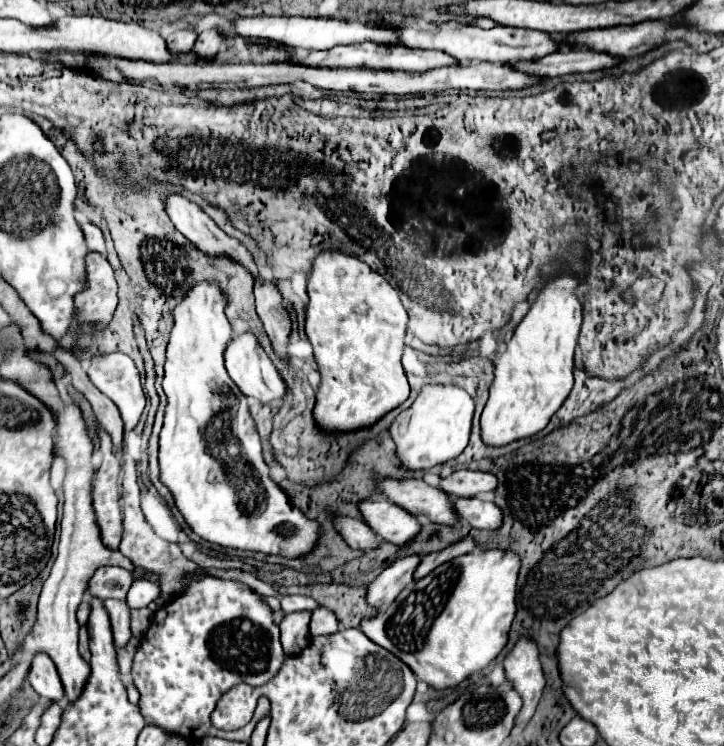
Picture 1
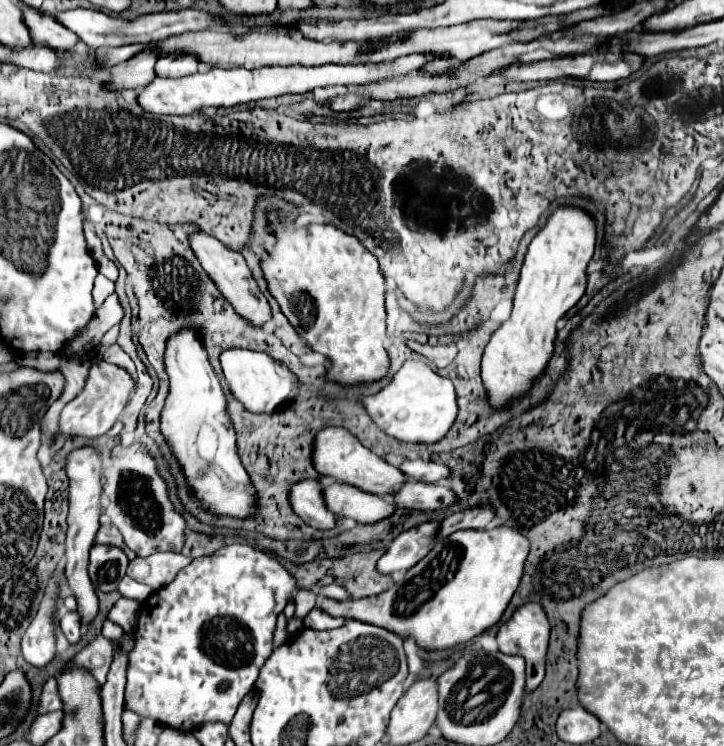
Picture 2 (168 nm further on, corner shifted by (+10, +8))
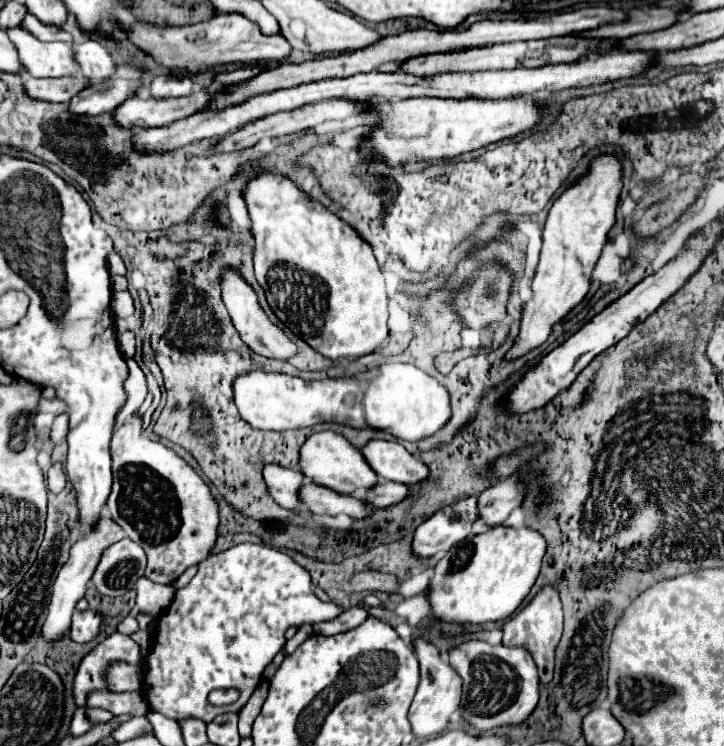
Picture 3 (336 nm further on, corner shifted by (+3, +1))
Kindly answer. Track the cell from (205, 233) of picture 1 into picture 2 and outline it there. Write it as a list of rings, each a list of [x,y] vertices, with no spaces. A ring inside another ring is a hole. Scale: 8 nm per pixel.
[[[196,232],[192,234],[192,250],[196,254],[196,258],[200,260],[202,268],[206,270],[206,274],[214,280],[214,284],[220,288],[220,294],[230,302],[230,306],[234,308],[234,312],[238,316],[242,316],[248,324],[252,326],[264,326],[272,314],[270,314],[270,306],[266,302],[266,298],[262,296],[262,292],[258,290],[256,280],[252,278],[250,268],[246,266],[246,260],[240,252],[220,244],[220,240],[204,234],[204,232]]]

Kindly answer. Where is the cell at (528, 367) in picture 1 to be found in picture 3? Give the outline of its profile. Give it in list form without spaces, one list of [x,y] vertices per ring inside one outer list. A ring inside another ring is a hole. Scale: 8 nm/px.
[[[603,155],[591,163],[589,173],[569,187],[551,207],[543,227],[543,247],[533,279],[533,297],[523,307],[519,335],[507,351],[507,359],[519,359],[529,351],[541,347],[553,325],[559,323],[573,307],[577,307],[589,293],[591,273],[607,243],[607,233],[615,223],[615,209],[621,191],[621,165],[615,157]]]

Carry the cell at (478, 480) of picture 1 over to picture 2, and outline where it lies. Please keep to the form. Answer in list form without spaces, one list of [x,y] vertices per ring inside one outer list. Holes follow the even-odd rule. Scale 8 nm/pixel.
[[[404,460],[400,464],[400,470],[404,472],[404,476],[412,476],[418,482],[438,482],[438,480],[446,480],[448,478],[448,466],[444,464],[436,464],[432,460]]]

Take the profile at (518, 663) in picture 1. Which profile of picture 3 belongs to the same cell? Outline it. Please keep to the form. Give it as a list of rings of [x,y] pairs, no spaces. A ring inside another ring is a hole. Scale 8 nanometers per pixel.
[[[545,587],[535,595],[535,599],[523,607],[517,615],[505,621],[503,625],[503,645],[505,647],[527,647],[531,653],[537,671],[539,671],[539,681],[547,685],[553,679],[553,657],[555,657],[555,647],[561,639],[563,633],[563,611],[561,611],[561,601],[555,589]]]

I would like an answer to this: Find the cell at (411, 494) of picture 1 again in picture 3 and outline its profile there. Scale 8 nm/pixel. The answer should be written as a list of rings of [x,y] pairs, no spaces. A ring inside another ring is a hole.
[[[335,431],[313,433],[301,447],[299,455],[301,455],[299,457],[301,473],[307,479],[311,479],[323,487],[329,487],[337,493],[353,495],[355,491],[369,491],[379,483],[379,477],[375,475],[375,471],[371,471],[371,465],[367,465],[367,461],[363,459],[363,453],[357,447],[353,447],[343,435],[339,435]]]

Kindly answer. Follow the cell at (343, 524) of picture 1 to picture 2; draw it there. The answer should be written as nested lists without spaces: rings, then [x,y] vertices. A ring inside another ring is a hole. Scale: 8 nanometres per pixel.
[[[300,480],[292,484],[288,500],[292,504],[292,510],[312,528],[330,530],[336,524],[336,516],[330,514],[324,508],[324,500],[320,496],[320,484],[318,480]]]

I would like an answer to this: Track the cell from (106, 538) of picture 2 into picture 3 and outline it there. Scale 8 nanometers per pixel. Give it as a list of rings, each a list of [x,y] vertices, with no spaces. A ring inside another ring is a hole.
[[[103,517],[103,519],[99,519],[99,523],[85,537],[79,539],[79,543],[75,543],[71,547],[71,557],[63,565],[63,569],[59,571],[59,575],[57,575],[57,579],[53,583],[53,593],[51,593],[51,601],[49,601],[49,615],[47,615],[47,621],[43,623],[43,631],[41,631],[41,637],[45,641],[51,641],[53,643],[53,641],[61,641],[65,635],[69,635],[73,609],[75,609],[77,601],[85,595],[85,591],[87,591],[85,585],[91,579],[91,575],[93,575],[93,571],[95,571],[95,567],[97,567],[103,551],[109,545],[117,543],[119,539],[123,539],[123,537],[125,537],[123,529],[115,521]]]

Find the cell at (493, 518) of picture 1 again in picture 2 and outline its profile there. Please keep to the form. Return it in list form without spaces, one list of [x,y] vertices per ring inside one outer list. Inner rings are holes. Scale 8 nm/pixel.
[[[406,480],[400,484],[400,488],[396,488],[396,492],[392,492],[392,496],[398,506],[414,510],[438,510],[456,502],[454,492],[444,482],[426,484]]]

